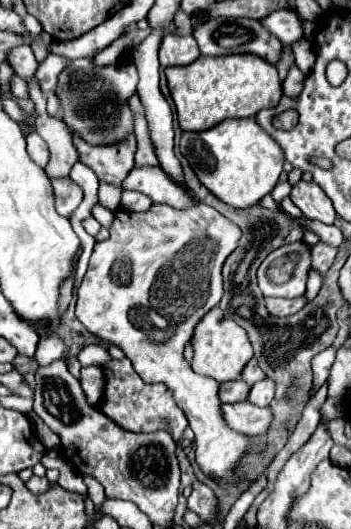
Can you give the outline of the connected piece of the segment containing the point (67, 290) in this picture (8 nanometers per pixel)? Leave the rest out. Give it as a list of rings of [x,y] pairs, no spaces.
[[[71,273],[65,283],[61,283],[61,317],[65,315],[65,311],[71,303],[71,297],[73,297],[73,277],[75,277],[75,273]]]

